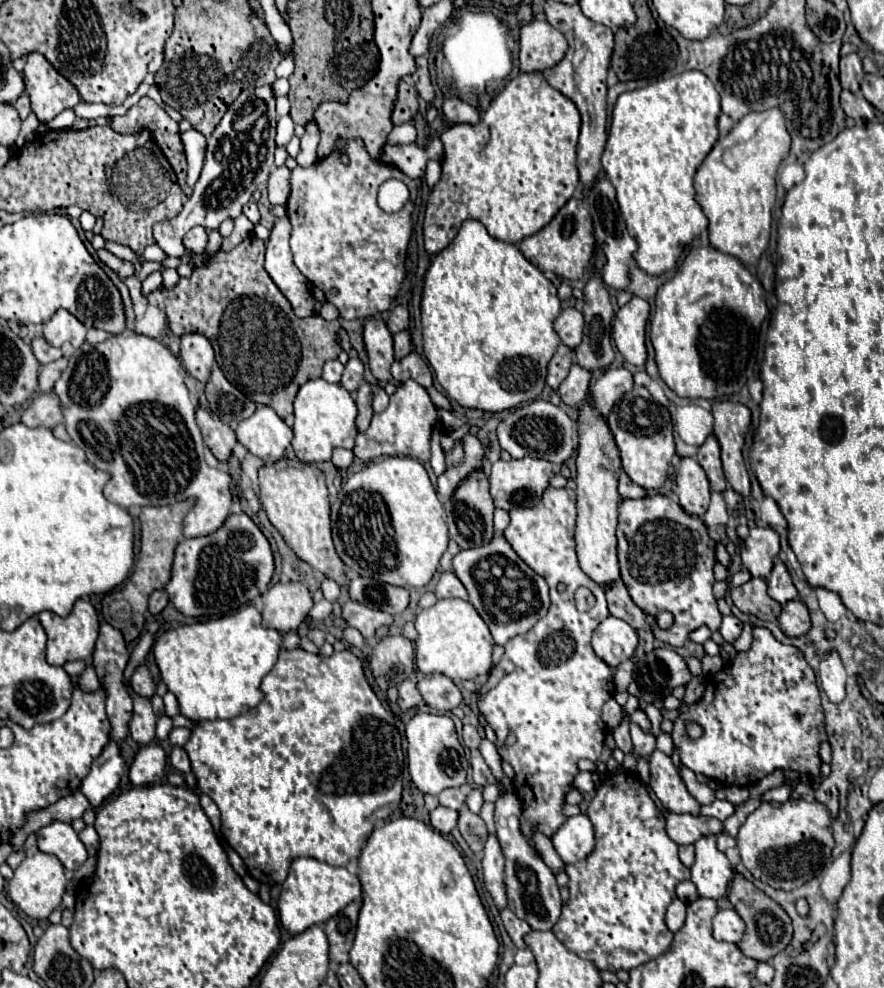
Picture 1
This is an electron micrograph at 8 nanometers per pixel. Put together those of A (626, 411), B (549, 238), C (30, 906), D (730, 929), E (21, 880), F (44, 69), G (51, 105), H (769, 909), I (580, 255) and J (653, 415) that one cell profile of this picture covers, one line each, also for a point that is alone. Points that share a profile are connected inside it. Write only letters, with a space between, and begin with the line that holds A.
A J
B I
C E
D
F G
H

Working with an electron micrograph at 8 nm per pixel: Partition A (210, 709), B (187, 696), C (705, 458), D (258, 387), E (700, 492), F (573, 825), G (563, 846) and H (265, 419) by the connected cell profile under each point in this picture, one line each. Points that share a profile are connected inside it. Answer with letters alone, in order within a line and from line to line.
A B
C
D
E
F G
H

